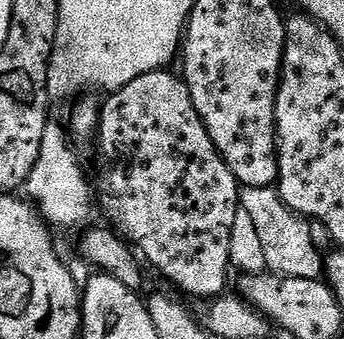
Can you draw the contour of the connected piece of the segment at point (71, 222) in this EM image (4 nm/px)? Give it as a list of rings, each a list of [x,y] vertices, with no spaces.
[[[47,124],[44,143],[40,147],[40,159],[36,159],[36,167],[32,169],[32,175],[26,180],[24,193],[42,214],[47,225],[55,230],[78,228],[81,230],[90,217],[92,185],[91,182],[90,185],[86,182],[86,173],[82,170],[73,147],[66,142],[67,130],[63,126],[62,130],[60,126],[54,124]]]

